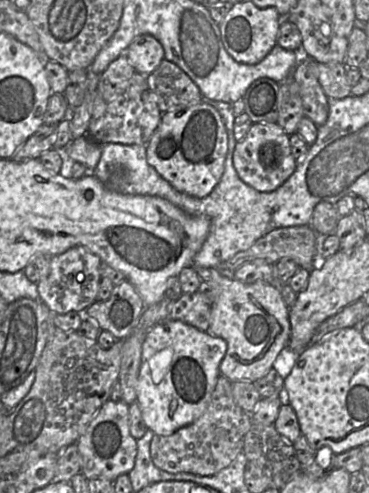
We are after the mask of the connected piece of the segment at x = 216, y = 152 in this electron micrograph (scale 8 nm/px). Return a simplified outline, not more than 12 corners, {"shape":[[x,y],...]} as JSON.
{"shape":[[205,100],[163,113],[147,162],[174,189],[208,196],[228,135]]}

